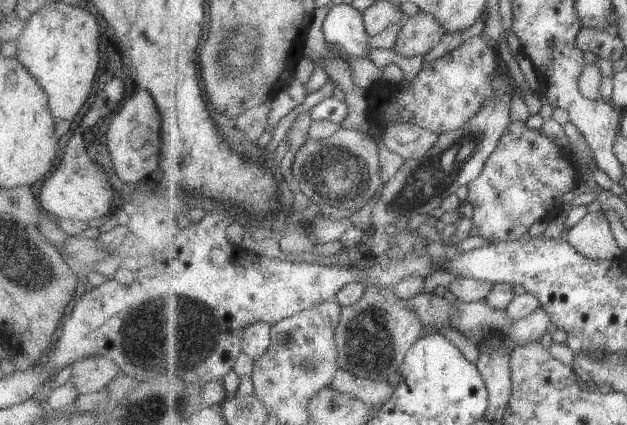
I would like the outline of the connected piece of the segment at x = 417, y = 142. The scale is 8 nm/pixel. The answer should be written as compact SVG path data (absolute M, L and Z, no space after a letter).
M400 121L385 127L382 135L382 143L392 153L399 154L406 161L424 157L434 147L434 144L438 141L438 136L437 133L426 128L421 128L416 124Z

